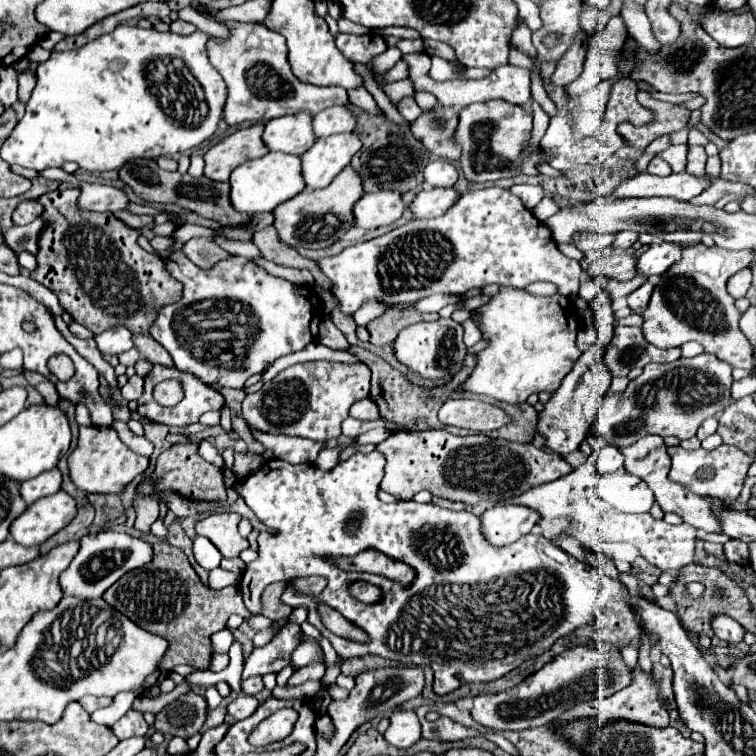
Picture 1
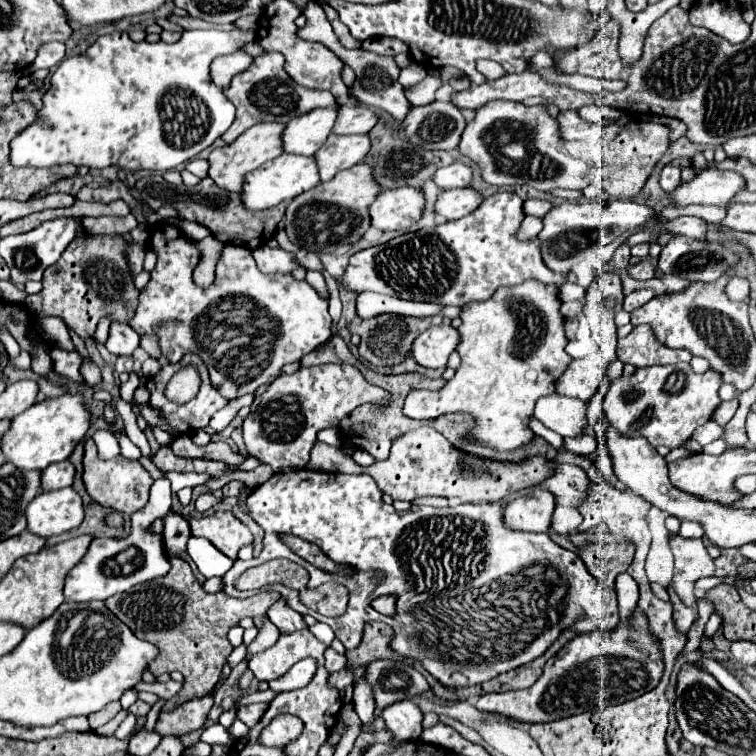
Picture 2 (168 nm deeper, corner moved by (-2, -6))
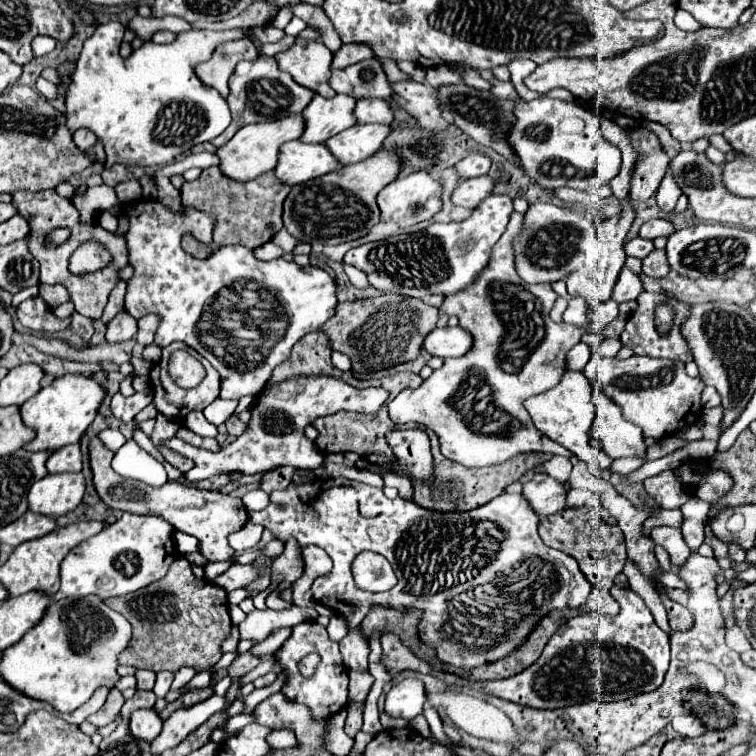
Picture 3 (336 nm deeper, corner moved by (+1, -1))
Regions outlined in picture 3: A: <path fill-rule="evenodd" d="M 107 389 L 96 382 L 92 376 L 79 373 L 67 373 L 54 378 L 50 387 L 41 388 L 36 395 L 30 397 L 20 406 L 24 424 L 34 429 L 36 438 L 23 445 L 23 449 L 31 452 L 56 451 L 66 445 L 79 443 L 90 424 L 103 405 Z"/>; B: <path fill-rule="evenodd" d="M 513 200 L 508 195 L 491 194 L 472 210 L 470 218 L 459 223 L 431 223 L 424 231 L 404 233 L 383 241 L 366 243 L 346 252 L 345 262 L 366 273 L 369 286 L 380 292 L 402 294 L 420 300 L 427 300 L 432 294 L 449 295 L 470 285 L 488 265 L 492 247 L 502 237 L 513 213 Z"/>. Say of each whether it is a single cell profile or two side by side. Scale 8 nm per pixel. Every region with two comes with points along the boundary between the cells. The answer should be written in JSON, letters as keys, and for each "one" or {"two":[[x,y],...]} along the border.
{"A":"one","B":"one"}

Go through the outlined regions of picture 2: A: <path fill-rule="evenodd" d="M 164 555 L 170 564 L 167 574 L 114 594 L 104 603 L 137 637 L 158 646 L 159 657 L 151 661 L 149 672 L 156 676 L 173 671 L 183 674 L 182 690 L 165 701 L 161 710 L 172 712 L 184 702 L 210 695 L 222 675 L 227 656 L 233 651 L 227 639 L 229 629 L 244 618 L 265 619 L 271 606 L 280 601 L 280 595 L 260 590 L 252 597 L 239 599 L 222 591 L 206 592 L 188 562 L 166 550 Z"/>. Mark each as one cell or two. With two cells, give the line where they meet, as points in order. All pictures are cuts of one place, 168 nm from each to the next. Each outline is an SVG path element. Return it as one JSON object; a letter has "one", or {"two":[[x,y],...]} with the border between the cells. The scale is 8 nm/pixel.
{"A":"one"}

